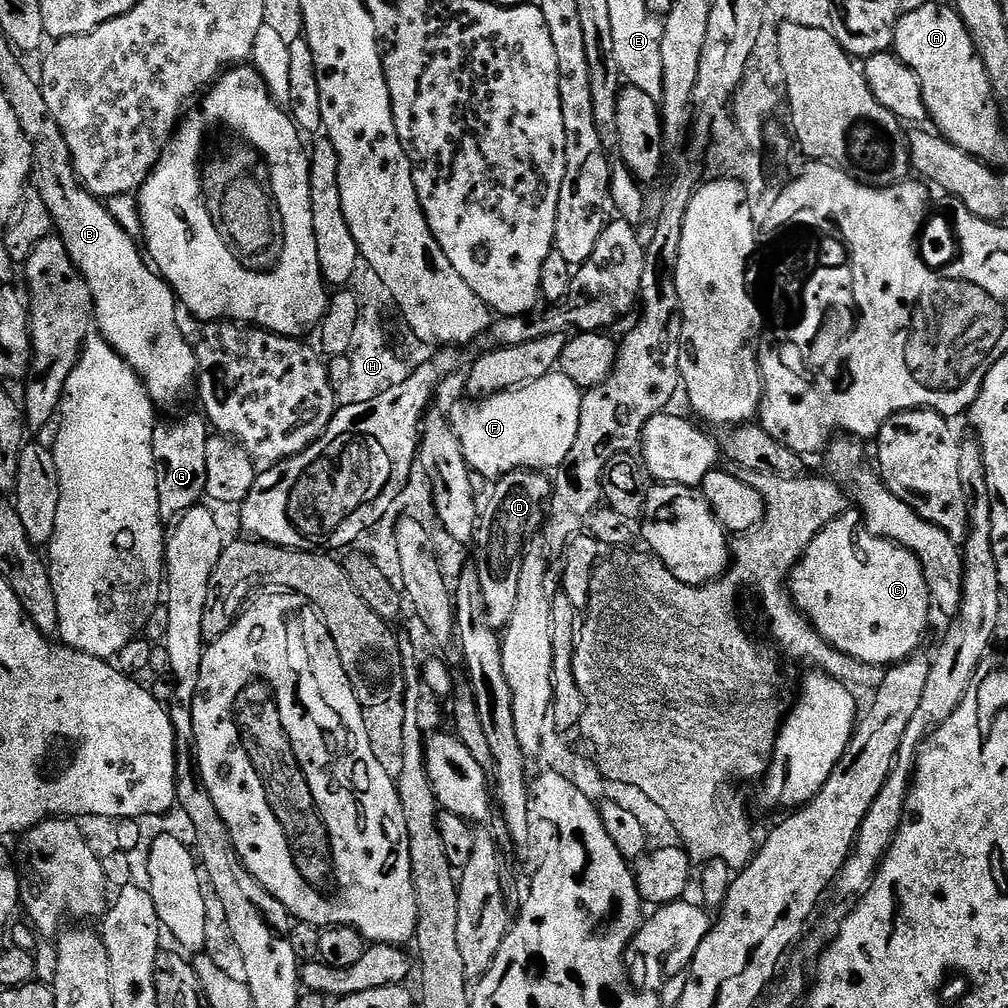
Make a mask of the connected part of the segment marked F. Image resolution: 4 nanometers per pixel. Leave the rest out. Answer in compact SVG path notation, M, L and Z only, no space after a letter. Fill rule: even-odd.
M555 370L548 376L538 378L523 387L511 388L488 399L469 403L469 408L460 408L450 416L450 423L464 451L468 467L477 477L485 476L489 482L516 472L520 468L533 470L555 470L570 454L574 440L578 438L580 415L582 414L582 398L584 392L566 374Z

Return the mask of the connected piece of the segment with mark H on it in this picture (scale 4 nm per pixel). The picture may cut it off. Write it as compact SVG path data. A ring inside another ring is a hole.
M364 260L358 262L354 293L360 307L360 317L354 331L354 340L348 357L351 363L351 377L346 386L338 391L339 403L343 406L358 406L358 402L370 402L378 394L386 394L394 386L406 382L410 375L409 365L400 361L400 356L388 345L388 332L384 329L384 311L393 307L390 290L386 290L382 278L370 270Z

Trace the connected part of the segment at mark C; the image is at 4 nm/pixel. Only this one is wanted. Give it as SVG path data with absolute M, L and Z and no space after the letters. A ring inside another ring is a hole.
M849 510L844 515L839 516L834 522L830 522L817 534L814 542L810 542L806 554L796 563L796 567L792 569L792 575L790 577L790 599L793 605L800 609L804 619L812 625L812 629L830 647L838 649L842 654L846 654L850 658L860 660L863 664L874 664L877 666L901 664L909 656L921 651L920 643L923 642L924 631L928 628L928 604L930 608L930 597L928 595L928 583L920 565L920 559L910 550L901 548L898 544L893 544L891 540L883 540L880 536L870 534L870 530L864 525L859 511L856 510Z

